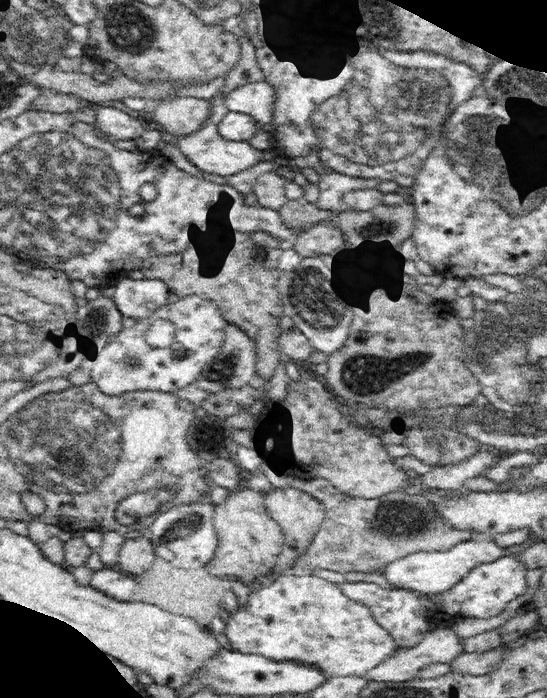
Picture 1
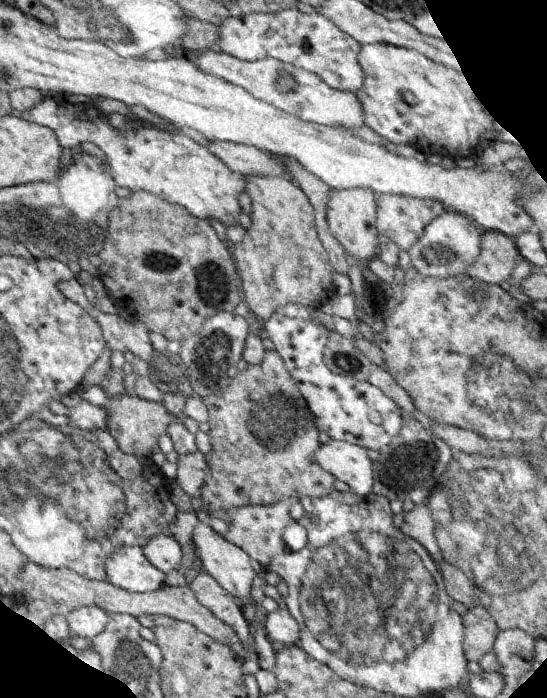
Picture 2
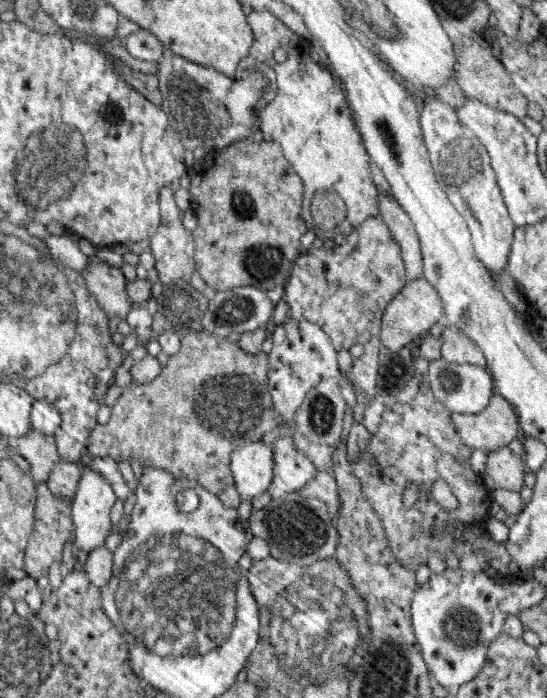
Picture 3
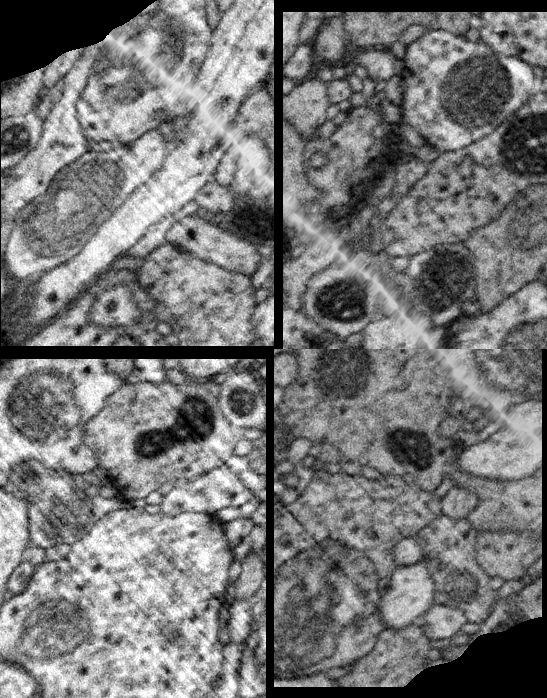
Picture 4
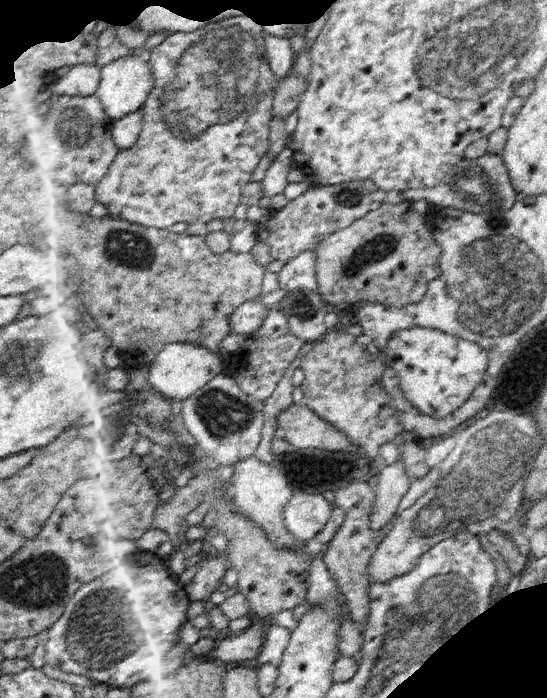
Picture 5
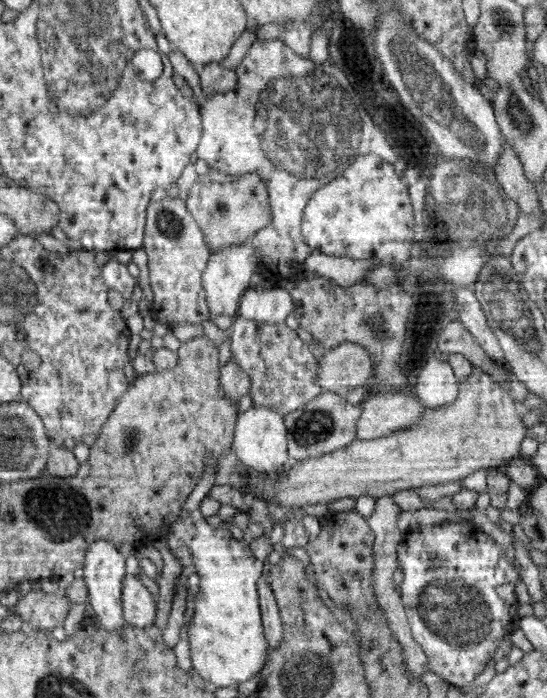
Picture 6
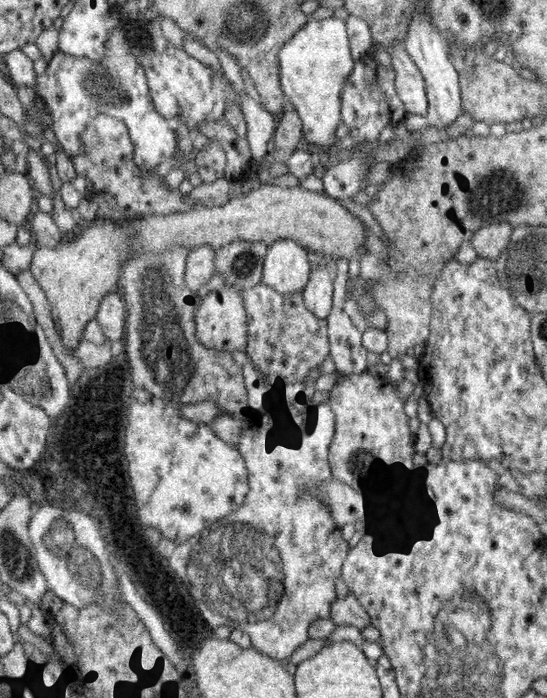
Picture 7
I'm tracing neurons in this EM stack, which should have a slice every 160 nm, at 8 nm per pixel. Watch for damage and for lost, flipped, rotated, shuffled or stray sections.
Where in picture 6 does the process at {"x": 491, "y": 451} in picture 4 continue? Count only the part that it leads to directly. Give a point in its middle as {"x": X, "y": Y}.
{"x": 104, "y": 569}

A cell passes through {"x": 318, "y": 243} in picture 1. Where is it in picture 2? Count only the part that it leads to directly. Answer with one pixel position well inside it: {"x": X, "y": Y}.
{"x": 137, "y": 424}

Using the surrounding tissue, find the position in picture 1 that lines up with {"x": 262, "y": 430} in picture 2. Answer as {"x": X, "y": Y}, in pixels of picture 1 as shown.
{"x": 237, "y": 275}

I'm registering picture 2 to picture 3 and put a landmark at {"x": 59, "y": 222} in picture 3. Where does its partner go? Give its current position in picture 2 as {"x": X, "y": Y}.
{"x": 29, "y": 399}

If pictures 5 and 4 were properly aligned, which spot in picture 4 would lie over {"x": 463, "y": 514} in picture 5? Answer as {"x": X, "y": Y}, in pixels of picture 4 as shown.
{"x": 103, "y": 166}

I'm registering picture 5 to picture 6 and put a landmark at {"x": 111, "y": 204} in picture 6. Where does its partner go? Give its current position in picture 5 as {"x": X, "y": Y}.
{"x": 341, "y": 138}

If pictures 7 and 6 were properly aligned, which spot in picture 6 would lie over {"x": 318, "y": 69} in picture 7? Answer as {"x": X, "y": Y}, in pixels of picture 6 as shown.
{"x": 235, "y": 630}

